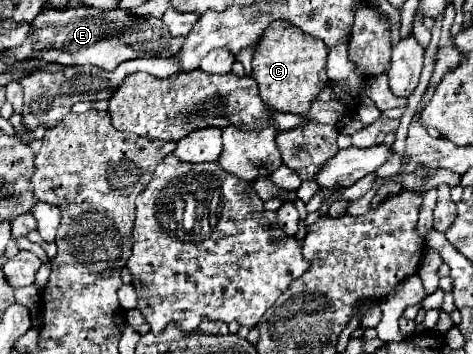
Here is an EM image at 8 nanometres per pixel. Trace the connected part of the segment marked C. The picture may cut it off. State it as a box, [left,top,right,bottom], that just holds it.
[253,21,329,115]

